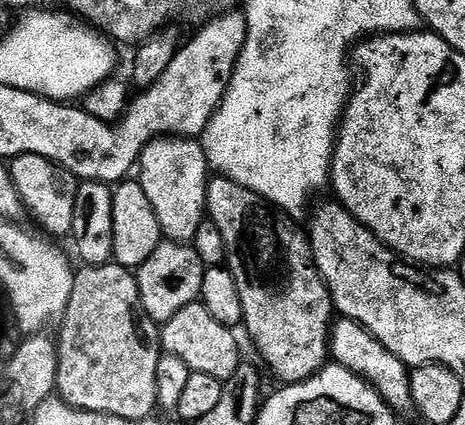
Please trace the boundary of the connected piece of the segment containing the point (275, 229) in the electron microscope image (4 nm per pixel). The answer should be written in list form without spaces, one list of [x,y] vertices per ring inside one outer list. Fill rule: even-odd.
[[[223,177],[209,178],[206,215],[226,241],[226,266],[234,281],[238,281],[238,293],[242,297],[244,310],[243,326],[248,327],[249,333],[256,338],[256,347],[260,350],[261,357],[268,362],[269,369],[278,378],[284,379],[280,381],[291,385],[317,375],[329,362],[330,357],[318,357],[318,333],[331,336],[334,308],[328,286],[324,284],[316,268],[309,236],[305,232],[303,235],[294,224],[279,219],[284,217],[271,213],[276,214],[250,189]]]

